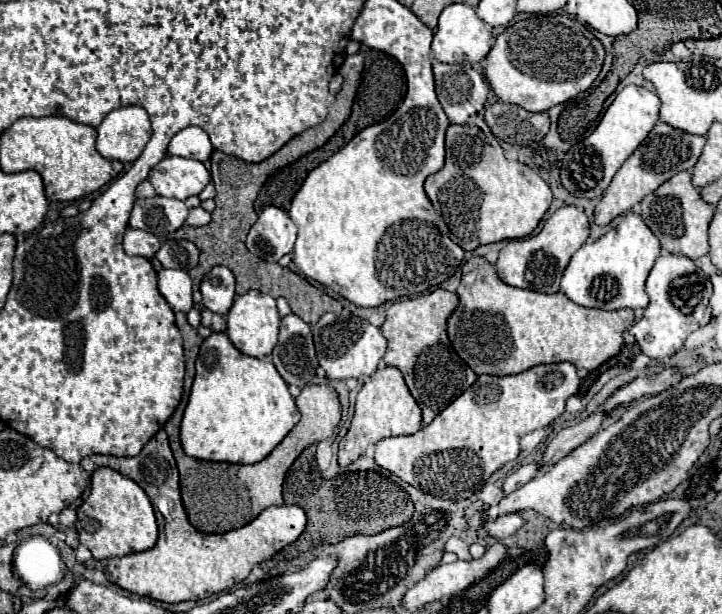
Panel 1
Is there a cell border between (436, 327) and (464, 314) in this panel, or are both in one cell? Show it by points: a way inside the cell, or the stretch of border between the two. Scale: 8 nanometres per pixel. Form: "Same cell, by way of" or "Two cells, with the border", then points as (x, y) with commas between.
Two cells, with the border (457, 293), (460, 297), (460, 303), (448, 320), (447, 333), (452, 348), (457, 352), (457, 355), (478, 376)

